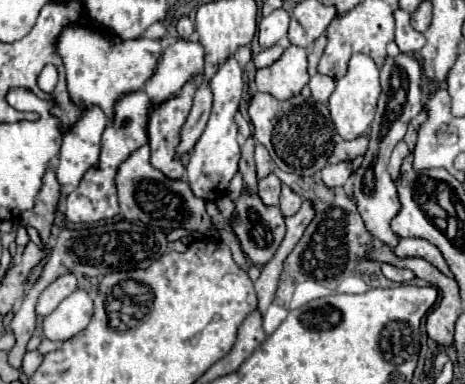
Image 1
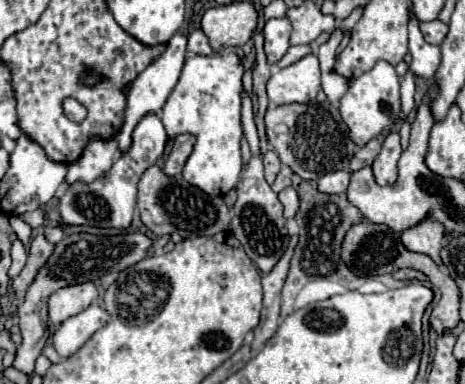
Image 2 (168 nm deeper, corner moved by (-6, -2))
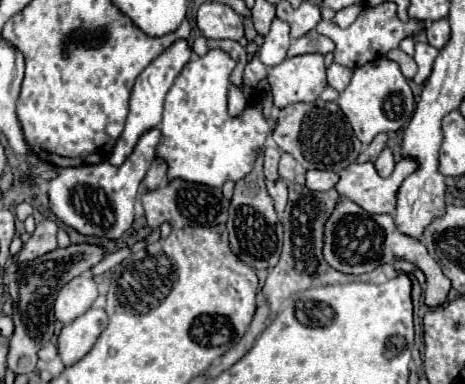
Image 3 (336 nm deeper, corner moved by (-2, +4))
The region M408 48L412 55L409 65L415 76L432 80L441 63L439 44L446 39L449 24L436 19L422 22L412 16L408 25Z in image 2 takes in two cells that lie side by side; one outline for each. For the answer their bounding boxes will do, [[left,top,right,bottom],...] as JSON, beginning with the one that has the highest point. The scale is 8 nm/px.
[[408,16,441,80],[419,19,449,45]]

